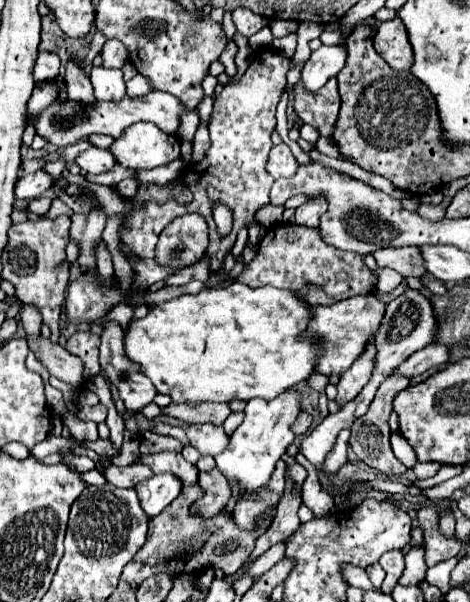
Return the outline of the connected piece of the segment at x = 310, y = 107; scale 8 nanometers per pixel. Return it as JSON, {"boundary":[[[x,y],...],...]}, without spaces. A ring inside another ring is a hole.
{"boundary":[[[329,79],[329,83],[311,93],[303,87],[303,83],[297,83],[293,87],[293,111],[295,115],[307,123],[307,125],[313,125],[323,137],[331,139],[331,133],[333,133],[333,127],[335,127],[335,121],[337,121],[337,113],[339,113],[339,105],[341,105],[341,99],[339,99],[339,91],[337,91],[337,79]]]}

